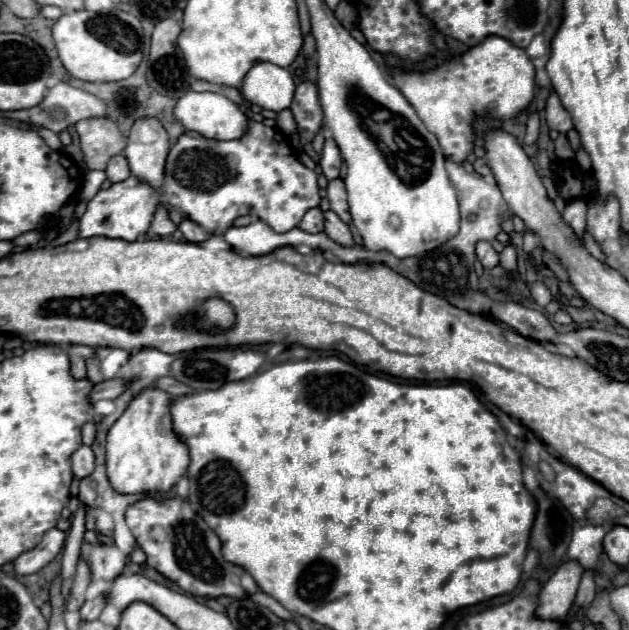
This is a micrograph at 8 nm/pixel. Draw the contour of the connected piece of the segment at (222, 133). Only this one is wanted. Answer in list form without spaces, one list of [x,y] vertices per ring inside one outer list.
[[[186,92],[174,106],[174,118],[186,128],[194,130],[206,138],[214,140],[234,140],[246,132],[248,118],[238,110],[238,106],[222,94],[216,92]]]

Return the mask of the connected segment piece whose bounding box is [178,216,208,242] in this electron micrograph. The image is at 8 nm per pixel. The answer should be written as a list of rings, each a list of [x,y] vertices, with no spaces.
[[[186,216],[182,218],[182,222],[178,224],[178,228],[182,230],[182,234],[186,236],[188,242],[202,242],[202,240],[208,238],[208,232],[202,230],[194,220],[188,220]]]

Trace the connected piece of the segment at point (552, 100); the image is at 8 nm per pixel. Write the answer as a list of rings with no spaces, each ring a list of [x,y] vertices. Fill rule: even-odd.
[[[552,94],[546,102],[546,122],[550,130],[558,130],[560,134],[566,134],[572,128],[572,118],[560,104],[560,98]]]

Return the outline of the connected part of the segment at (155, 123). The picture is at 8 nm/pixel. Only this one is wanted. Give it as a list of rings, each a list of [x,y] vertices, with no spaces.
[[[142,118],[134,122],[128,134],[124,156],[130,164],[132,176],[150,184],[154,190],[162,188],[164,162],[168,156],[168,134],[156,118]]]

